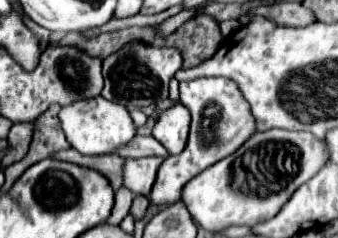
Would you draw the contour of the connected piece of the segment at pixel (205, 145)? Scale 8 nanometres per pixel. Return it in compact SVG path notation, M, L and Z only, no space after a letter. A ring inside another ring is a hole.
M202 77L192 81L180 83L180 103L190 111L192 123L190 123L190 135L184 151L180 155L172 155L164 159L164 163L158 169L156 183L150 193L150 201L154 205L170 205L180 199L182 187L202 173L206 167L218 163L220 159L232 155L236 149L240 149L250 135L256 133L254 117L250 113L248 101L242 97L242 91L234 81L226 77Z

